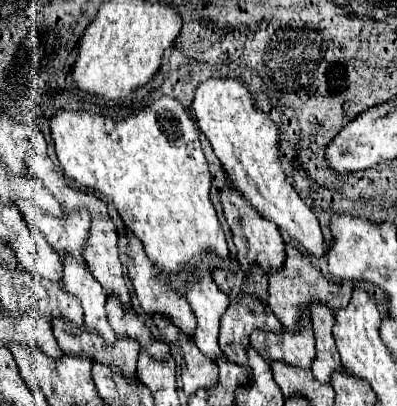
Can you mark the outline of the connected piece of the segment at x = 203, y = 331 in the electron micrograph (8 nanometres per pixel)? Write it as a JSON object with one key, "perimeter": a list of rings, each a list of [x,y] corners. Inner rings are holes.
{"perimeter":[[[197,269],[195,275],[189,279],[187,283],[187,291],[185,297],[197,317],[197,329],[195,329],[195,345],[199,345],[199,349],[209,357],[209,359],[217,359],[221,357],[221,349],[217,343],[217,335],[219,335],[219,321],[221,321],[221,313],[225,313],[227,305],[229,305],[229,297],[225,291],[221,291],[211,273],[207,269]]]}

